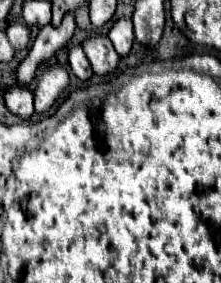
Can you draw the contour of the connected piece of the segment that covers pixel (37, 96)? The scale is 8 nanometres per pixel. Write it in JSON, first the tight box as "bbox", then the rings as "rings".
{"bbox":[34,66,70,114],"rings":[[[52,66],[42,74],[38,86],[34,90],[34,108],[38,114],[50,110],[50,106],[58,100],[58,96],[68,88],[70,74],[62,66]]]}

